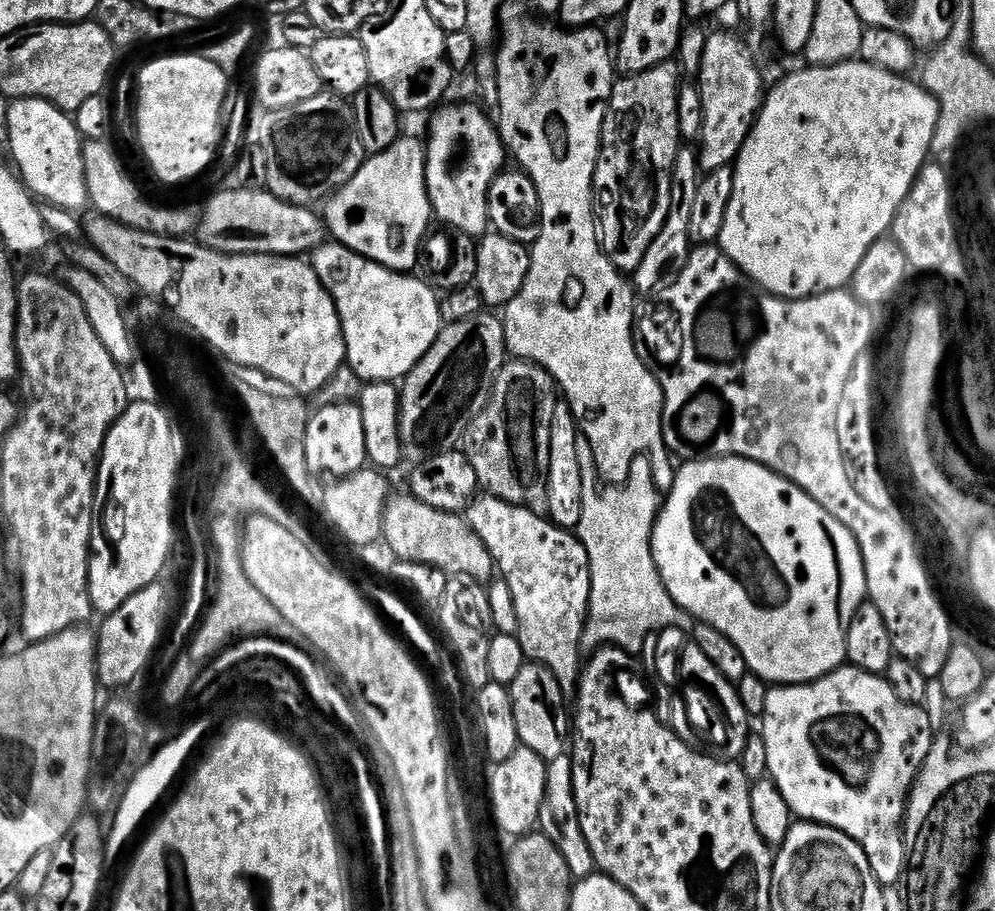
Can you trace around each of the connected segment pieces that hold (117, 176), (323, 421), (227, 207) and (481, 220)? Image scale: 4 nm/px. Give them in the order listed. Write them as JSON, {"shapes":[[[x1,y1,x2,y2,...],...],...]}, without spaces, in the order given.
{"shapes":[[[84,140,83,145,84,145,84,153,82,154,82,162,84,163,84,173,86,174,86,190,88,191,88,202,89,202,89,205,91,205,91,207,95,209,97,213,99,213,99,215,108,216,112,220,118,221,119,224,124,224,127,228,139,228,141,232,151,232,153,234,167,234,169,237,172,237,172,238,184,238,189,235,187,232,190,231,191,228,193,231,194,216,192,220,192,216,190,213,175,212,175,210,172,208,155,208,155,206,152,204,144,204,143,198,140,197,139,186,136,185,135,182,132,181,131,178,128,177,126,173,124,173,124,168,122,165,120,165,120,160,118,157,116,157,115,150,112,149,110,145,108,145,108,142,105,142,104,140]],[[325,403,311,413,306,426,306,462,313,474,325,472,328,478,353,476,369,463,366,450,366,426,362,426,362,410,359,403]],[[237,187,234,192,220,192,204,208,204,217,199,217,199,243,215,252,225,252,228,256,295,256,311,254,325,243,326,225,311,207,300,208,297,204,282,202,267,190,252,191]],[[479,103,443,108,435,113,426,135,426,190,437,221,457,228,457,233,480,238,490,228,488,191,492,181,506,168,504,141,493,117]]]}

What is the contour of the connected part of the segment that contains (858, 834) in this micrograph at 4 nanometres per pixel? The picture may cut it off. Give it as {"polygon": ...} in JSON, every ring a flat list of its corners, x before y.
{"polygon":[[841,666,811,684,769,687,762,723,768,776,786,798,793,817,837,828,854,838,862,846,880,885,889,886,899,880,901,883,906,872,903,826,908,798,934,739,934,723,924,708,902,702,884,676]]}

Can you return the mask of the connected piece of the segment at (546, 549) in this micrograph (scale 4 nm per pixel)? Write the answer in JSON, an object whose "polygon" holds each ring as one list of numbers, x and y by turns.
{"polygon":[[477,495,466,509,468,525,475,530,478,538,490,550,495,567,502,575,503,583,510,586,514,598,514,610,518,610,520,630,518,639,525,657,533,664,540,664,554,674,560,689,566,694,577,691,582,671,582,634,588,620,590,602,590,562,584,544,569,529,559,528,551,520,540,516,531,507,511,504,497,496]]}

